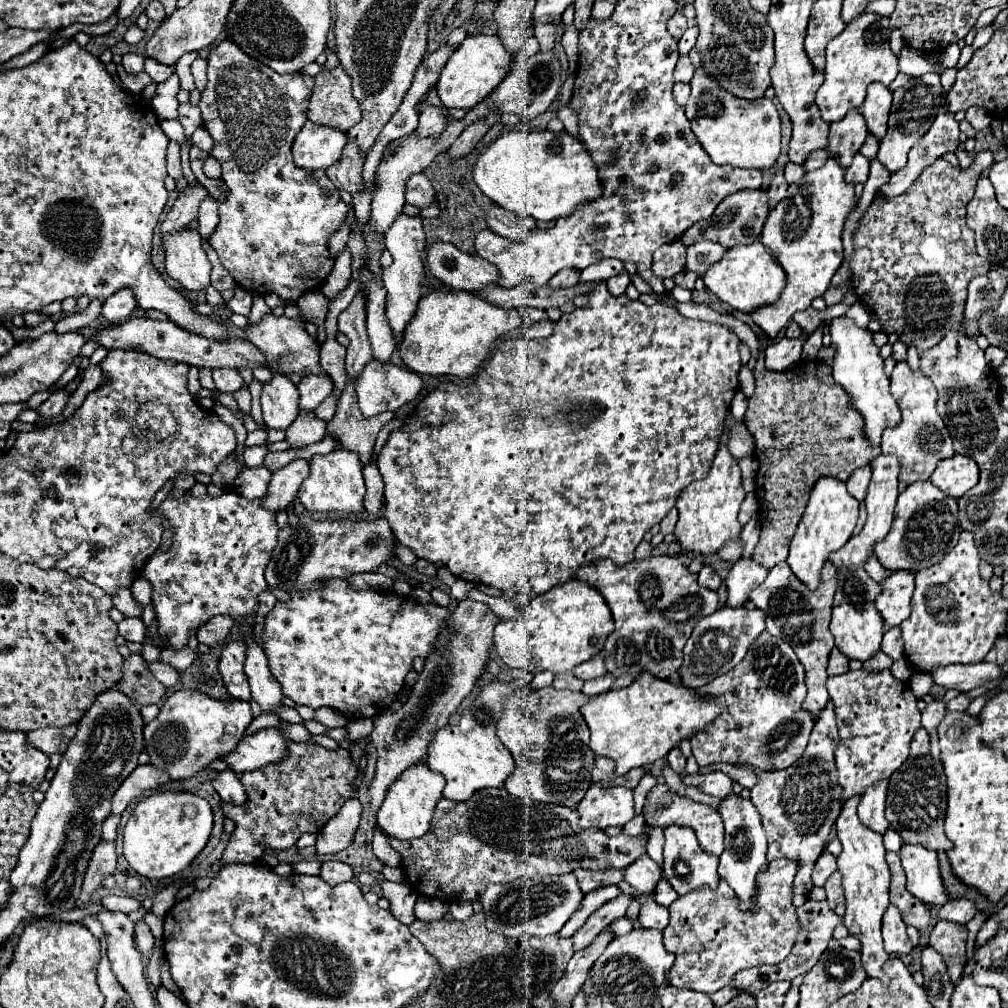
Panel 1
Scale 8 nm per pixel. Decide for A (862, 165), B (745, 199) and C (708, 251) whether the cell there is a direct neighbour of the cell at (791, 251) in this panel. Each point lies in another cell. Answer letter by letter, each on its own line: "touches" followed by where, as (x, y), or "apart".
A: touches (845, 179)
B: touches (764, 222)
C: apart

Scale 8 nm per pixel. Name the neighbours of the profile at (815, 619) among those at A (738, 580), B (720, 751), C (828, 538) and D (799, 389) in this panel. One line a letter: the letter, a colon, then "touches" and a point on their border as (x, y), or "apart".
A: touches (757, 585)
B: touches (803, 669)
C: touches (802, 581)
D: touches (776, 564)

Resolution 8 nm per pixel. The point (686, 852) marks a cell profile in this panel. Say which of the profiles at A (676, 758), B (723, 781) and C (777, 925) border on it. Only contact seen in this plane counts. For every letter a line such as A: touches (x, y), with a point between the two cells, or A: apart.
A: apart
B: apart
C: touches (702, 886)

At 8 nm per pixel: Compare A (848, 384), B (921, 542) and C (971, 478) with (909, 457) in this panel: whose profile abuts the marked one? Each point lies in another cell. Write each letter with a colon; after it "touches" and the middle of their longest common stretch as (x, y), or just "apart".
A: touches (898, 409)
B: touches (919, 481)
C: touches (940, 462)

